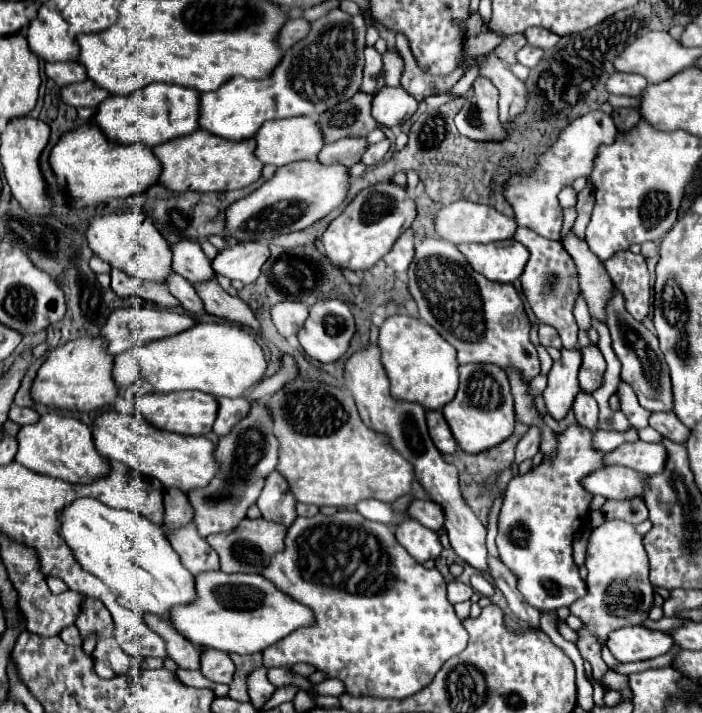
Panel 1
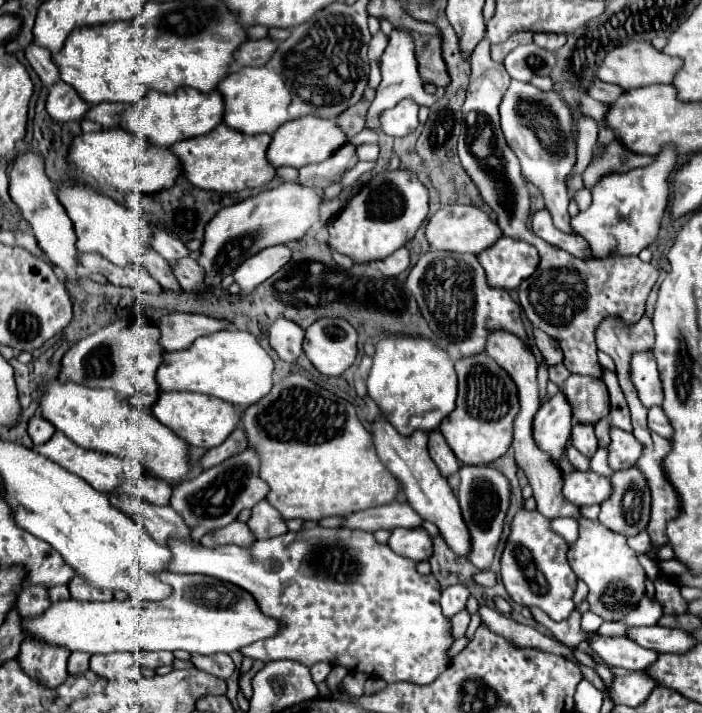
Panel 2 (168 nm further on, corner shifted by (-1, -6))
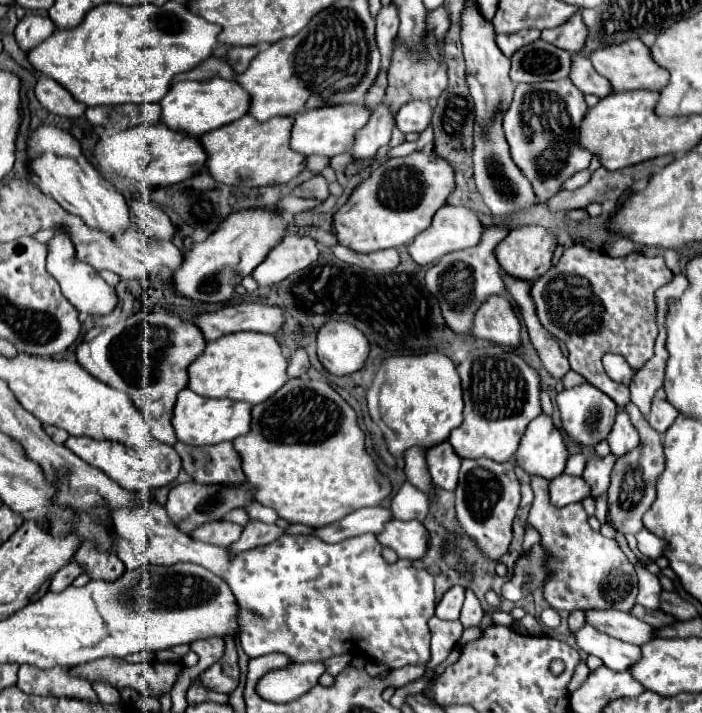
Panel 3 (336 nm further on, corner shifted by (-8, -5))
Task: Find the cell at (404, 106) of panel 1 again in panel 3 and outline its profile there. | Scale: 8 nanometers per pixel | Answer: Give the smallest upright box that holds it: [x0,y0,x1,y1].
[396,101,432,133]

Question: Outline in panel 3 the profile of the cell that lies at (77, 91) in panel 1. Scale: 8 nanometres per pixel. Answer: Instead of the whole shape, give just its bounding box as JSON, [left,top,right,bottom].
[34,77,86,117]

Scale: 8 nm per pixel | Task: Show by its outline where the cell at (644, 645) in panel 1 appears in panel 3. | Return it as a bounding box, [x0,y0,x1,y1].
[574,625,640,671]

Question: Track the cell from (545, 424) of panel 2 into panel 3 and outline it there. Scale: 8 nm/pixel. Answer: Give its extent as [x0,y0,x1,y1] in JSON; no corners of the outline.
[514,417,568,481]

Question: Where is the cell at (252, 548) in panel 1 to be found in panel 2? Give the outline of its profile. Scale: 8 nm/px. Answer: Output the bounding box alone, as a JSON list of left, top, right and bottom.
[201,520,255,548]

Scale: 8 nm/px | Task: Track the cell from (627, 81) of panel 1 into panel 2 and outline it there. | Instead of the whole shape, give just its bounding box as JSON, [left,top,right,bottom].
[589,82,625,104]

